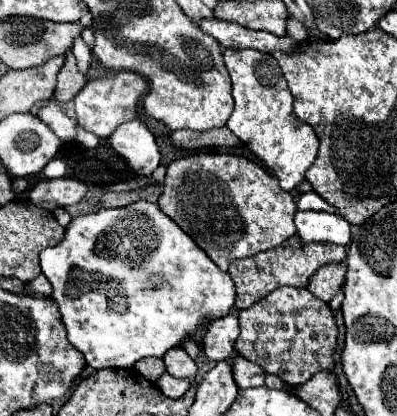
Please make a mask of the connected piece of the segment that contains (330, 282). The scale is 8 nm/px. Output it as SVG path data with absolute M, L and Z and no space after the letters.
M344 263L320 267L318 273L310 279L308 291L310 291L312 295L320 297L322 301L330 301L330 299L338 293L340 285L344 283L344 273L346 273Z

